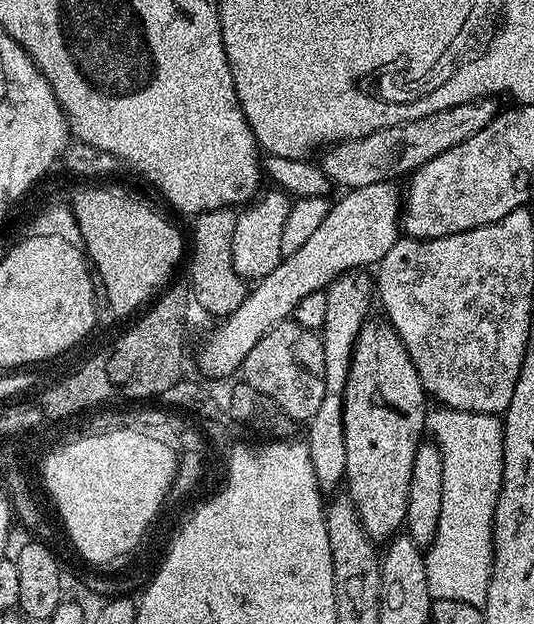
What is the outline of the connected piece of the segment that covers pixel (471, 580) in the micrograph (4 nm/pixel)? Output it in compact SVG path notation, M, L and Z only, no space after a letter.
M445 407L431 408L425 432L442 456L444 499L434 542L425 550L426 574L434 601L456 599L485 606L494 566L494 512L502 486L503 418L493 413L469 413Z

